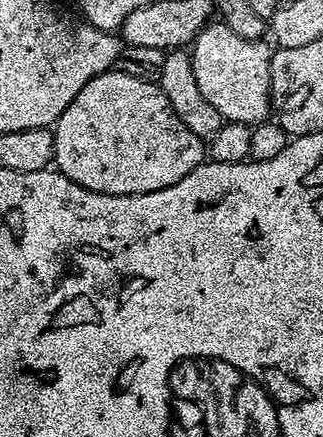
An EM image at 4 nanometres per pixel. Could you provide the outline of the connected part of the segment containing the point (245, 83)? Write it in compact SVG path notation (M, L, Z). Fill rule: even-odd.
M214 20L205 26L198 37L192 43L189 51L192 72L196 72L196 84L200 84L200 92L204 100L216 108L216 112L222 114L228 122L242 122L245 126L255 127L260 122L267 121L271 117L270 105L270 56L271 47L262 40L244 40L242 36L236 36L232 28L228 28L225 21Z

